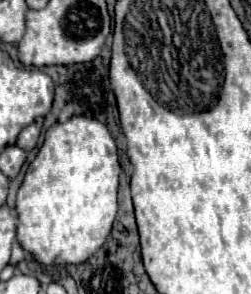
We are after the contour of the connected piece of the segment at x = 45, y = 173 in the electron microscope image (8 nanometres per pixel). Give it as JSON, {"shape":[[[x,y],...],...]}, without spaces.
{"shape":[[[73,115],[65,123],[55,123],[47,129],[45,141],[27,167],[23,183],[17,191],[17,241],[39,263],[83,263],[87,261],[109,237],[117,215],[117,187],[119,187],[119,161],[117,145],[105,123],[95,117]]]}

